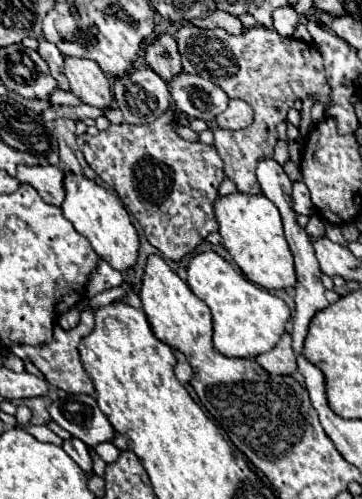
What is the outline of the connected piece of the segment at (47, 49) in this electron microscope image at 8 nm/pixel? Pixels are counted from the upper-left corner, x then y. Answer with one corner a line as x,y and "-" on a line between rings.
41,40
37,52
47,62
47,66
51,70
51,76
57,80
57,88
59,90
69,90
69,82
67,82
67,78
63,74
63,54
57,50
57,46
53,46
51,42

